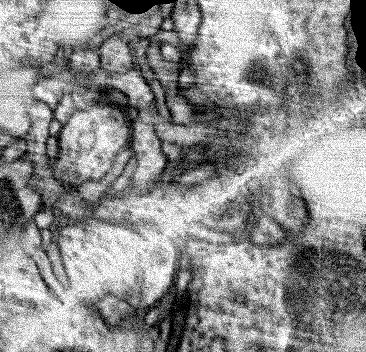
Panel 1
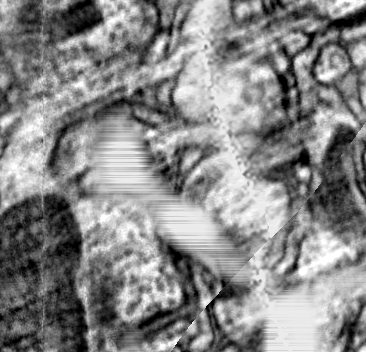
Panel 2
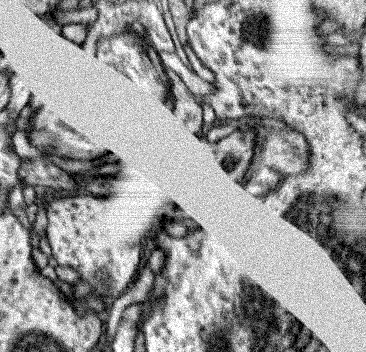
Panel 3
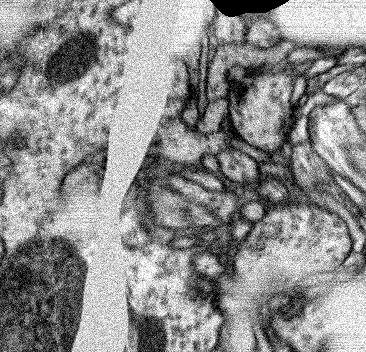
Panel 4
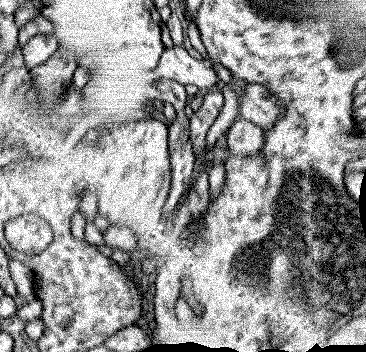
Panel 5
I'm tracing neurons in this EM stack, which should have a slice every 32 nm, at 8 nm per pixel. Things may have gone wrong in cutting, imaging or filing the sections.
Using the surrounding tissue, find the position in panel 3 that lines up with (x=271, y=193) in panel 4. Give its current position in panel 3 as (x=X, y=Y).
(x=109, y=187)

